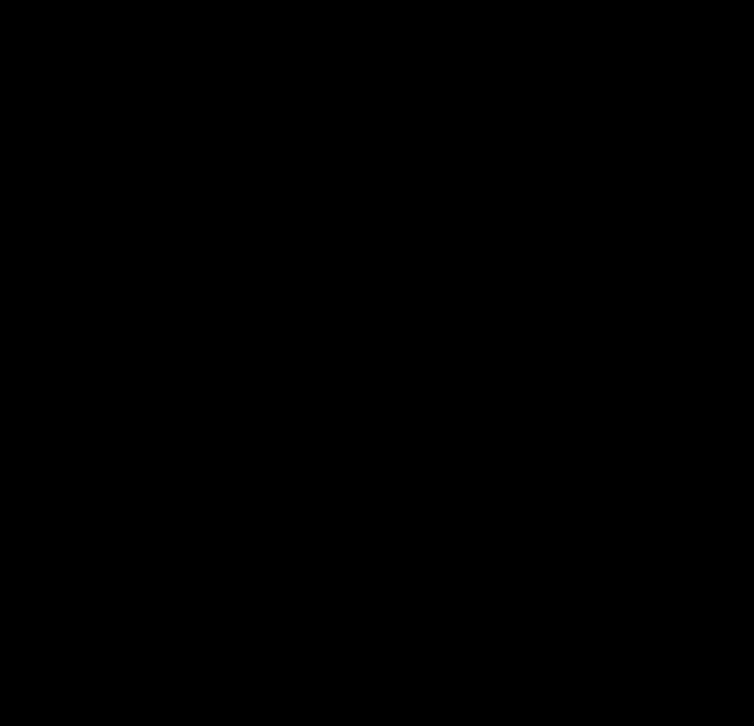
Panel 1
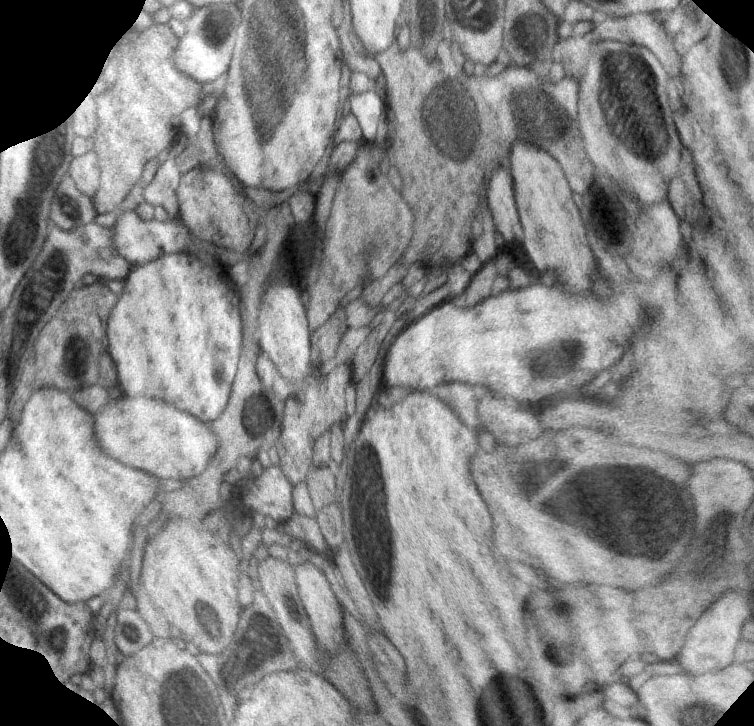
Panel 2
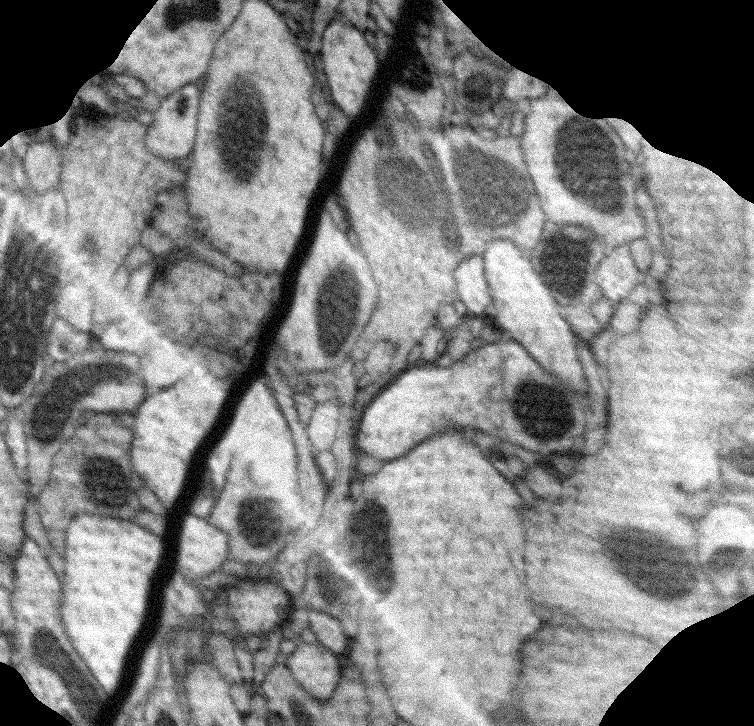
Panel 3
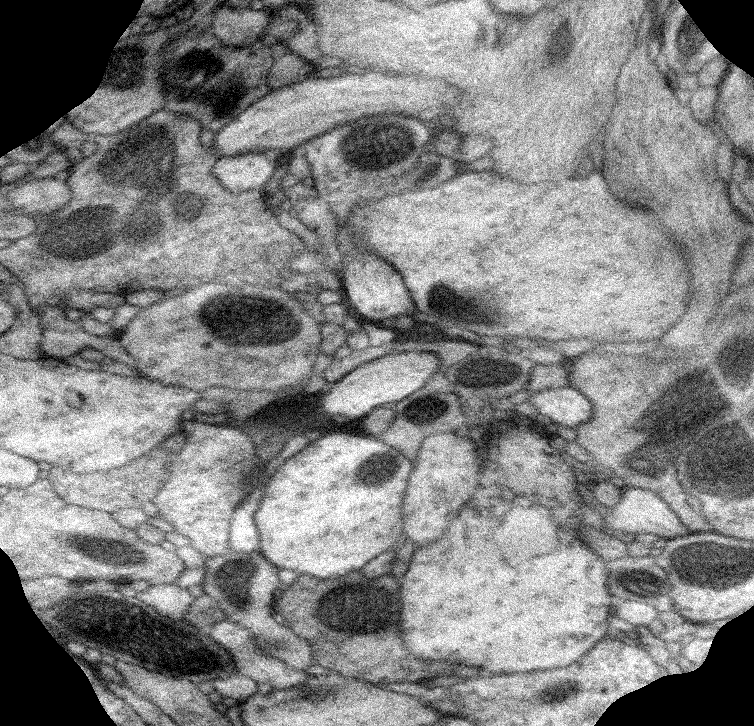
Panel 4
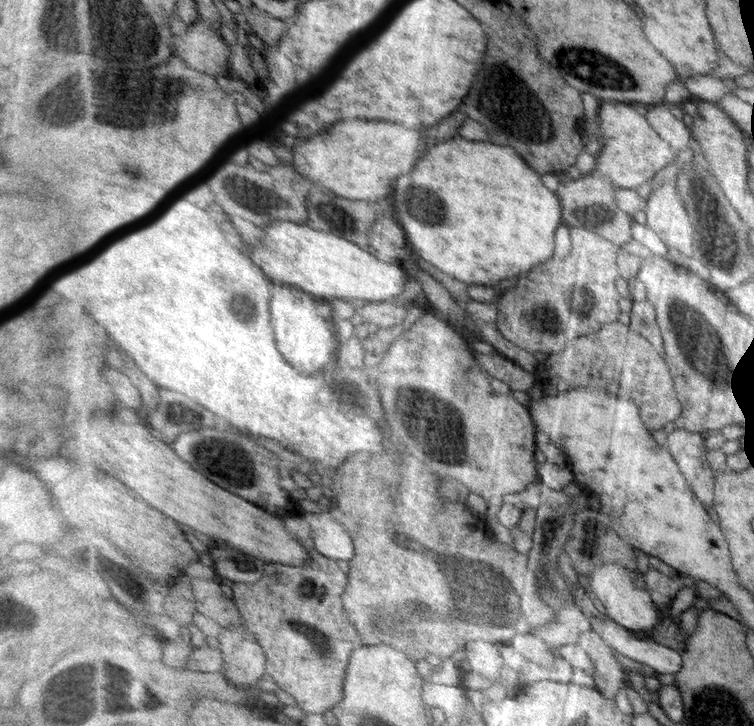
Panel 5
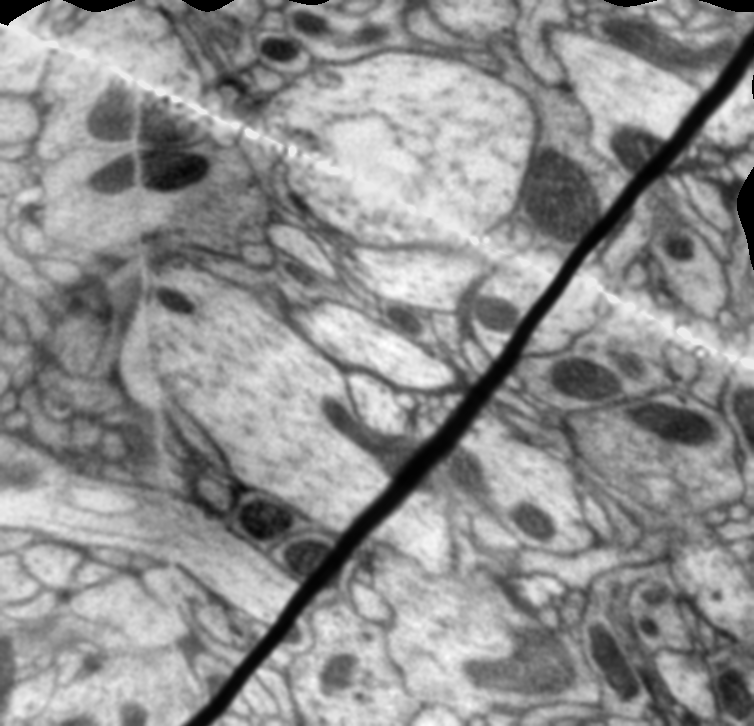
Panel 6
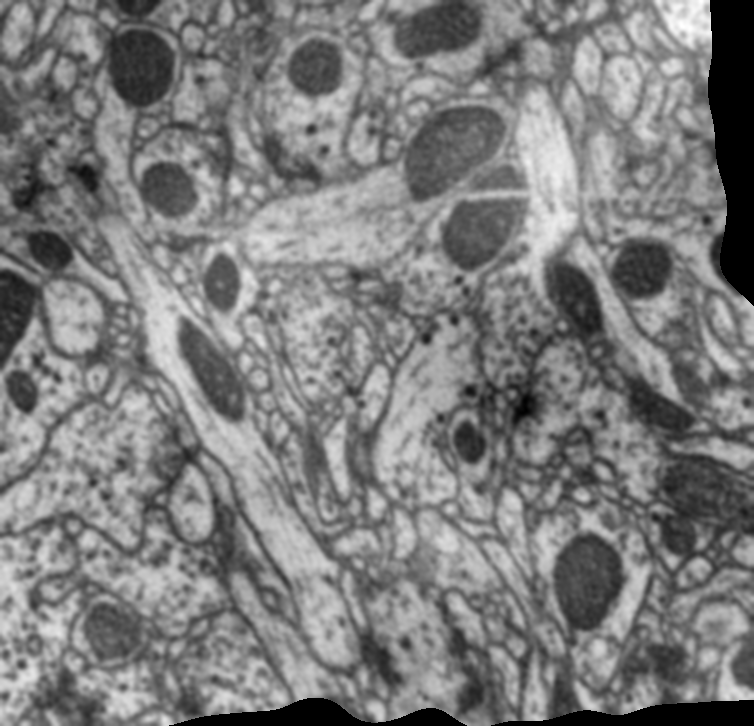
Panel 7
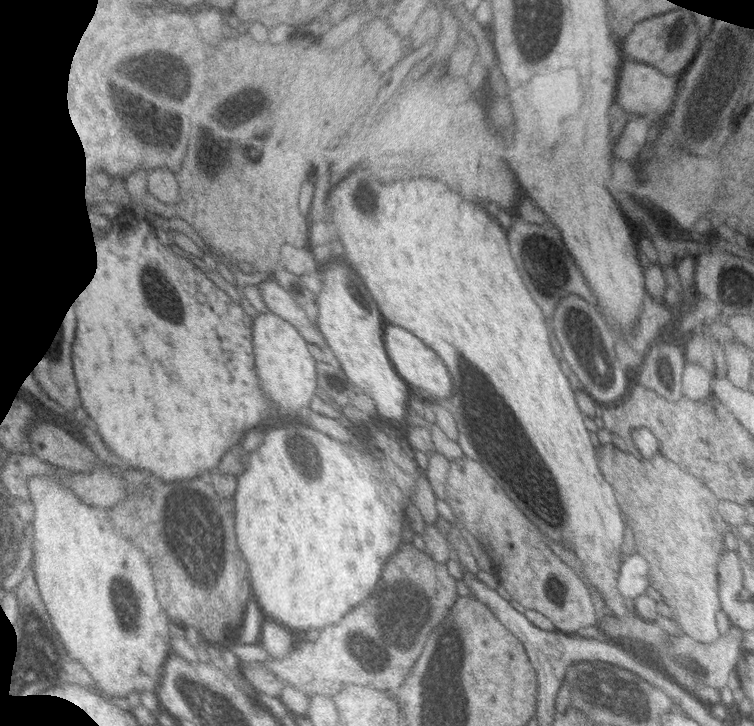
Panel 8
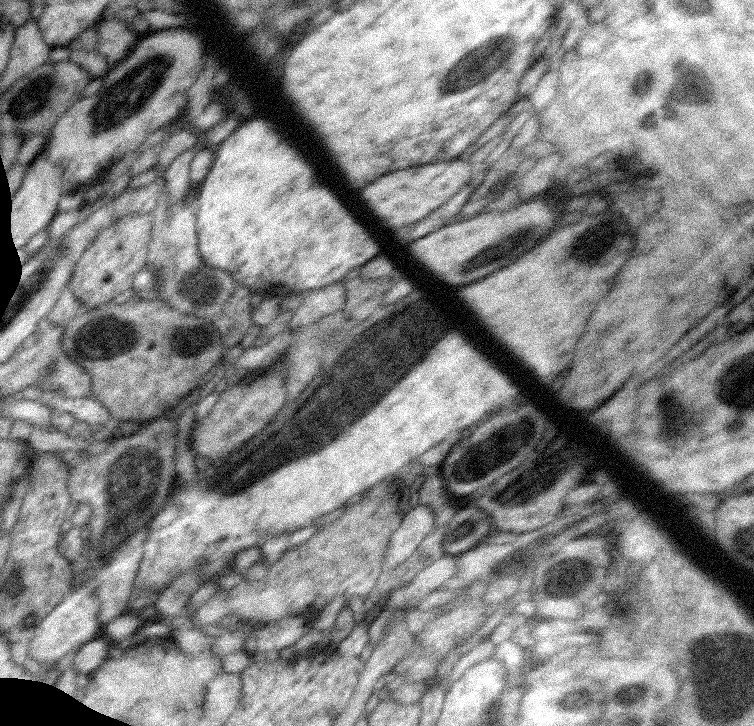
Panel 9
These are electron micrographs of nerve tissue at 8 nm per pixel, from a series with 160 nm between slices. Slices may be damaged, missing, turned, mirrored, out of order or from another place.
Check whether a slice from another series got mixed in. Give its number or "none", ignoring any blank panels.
7

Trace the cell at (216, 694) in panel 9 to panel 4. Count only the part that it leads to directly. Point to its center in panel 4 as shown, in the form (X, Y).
(43, 196)

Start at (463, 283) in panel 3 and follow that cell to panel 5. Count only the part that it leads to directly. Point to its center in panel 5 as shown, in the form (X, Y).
(333, 541)

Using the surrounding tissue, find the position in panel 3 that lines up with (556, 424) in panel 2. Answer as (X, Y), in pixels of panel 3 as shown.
(579, 478)

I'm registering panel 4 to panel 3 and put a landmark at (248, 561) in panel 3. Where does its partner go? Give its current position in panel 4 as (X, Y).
(464, 432)

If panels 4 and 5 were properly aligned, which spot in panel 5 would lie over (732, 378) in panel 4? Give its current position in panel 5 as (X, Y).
(77, 88)

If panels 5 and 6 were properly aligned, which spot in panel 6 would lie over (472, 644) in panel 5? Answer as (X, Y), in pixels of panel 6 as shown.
(529, 711)

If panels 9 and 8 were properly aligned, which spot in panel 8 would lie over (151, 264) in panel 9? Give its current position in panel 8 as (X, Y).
(368, 677)

